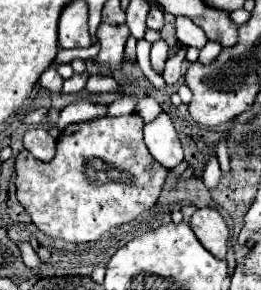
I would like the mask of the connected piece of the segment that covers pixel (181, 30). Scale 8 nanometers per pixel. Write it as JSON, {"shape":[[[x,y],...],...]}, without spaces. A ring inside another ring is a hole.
{"shape":[[[178,16],[176,18],[176,36],[180,42],[184,42],[186,46],[194,46],[194,48],[204,48],[204,44],[208,42],[206,34],[202,32],[200,26],[194,26],[194,22],[186,16]]]}

